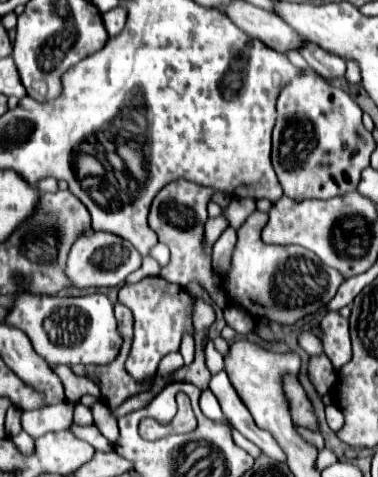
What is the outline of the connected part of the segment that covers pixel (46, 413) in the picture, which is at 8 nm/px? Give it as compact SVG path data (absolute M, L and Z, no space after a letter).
M52 405L34 411L24 411L22 427L32 437L38 439L50 431L62 431L72 425L72 407L70 405Z

